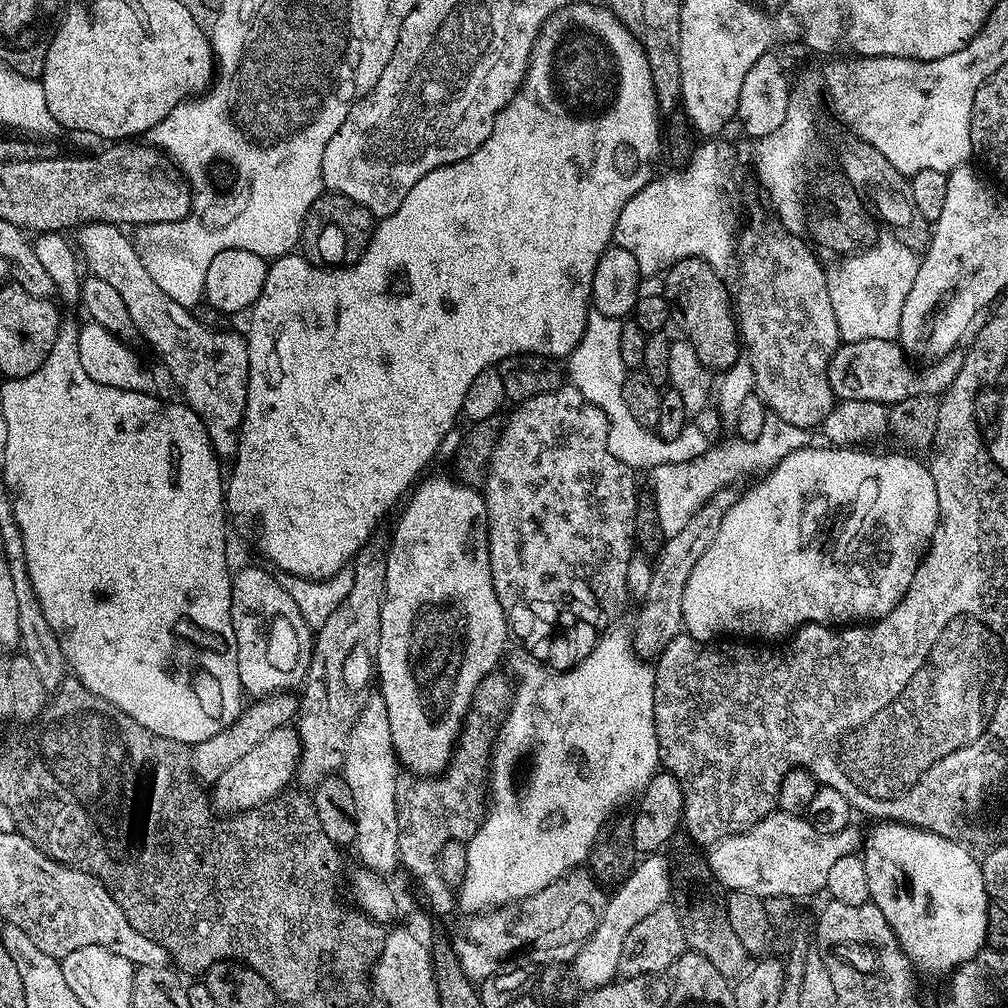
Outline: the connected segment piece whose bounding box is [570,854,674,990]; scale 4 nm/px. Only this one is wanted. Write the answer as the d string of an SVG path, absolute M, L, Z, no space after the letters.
M664 854L645 855L613 892L616 893L611 893L608 896L608 905L604 908L604 915L600 917L600 921L596 924L594 934L590 934L588 941L576 951L576 955L570 964L570 967L576 971L575 983L580 983L581 989L584 990L601 988L617 979L618 962L622 958L622 946L626 943L626 934L630 934L630 930L634 930L634 926L638 926L638 922L642 922L642 918L646 918L646 914L654 914L654 910L658 910L664 904L669 903L674 892L674 880L670 875L670 860L668 864Z

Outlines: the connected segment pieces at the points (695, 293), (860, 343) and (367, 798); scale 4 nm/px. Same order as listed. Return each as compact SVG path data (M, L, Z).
M682 258L663 273L662 295L668 302L671 319L694 346L698 358L713 373L723 374L736 364L742 354L734 300L724 289L725 277L715 272L702 258Z
M866 338L841 343L840 349L828 362L828 381L837 401L857 400L891 406L911 396L939 397L954 382L963 361L963 355L955 350L935 362L925 363L921 372L911 376L904 369L904 349L896 340Z
M378 692L368 697L366 706L351 727L342 775L354 799L356 826L354 848L355 851L358 850L358 856L363 863L361 865L378 876L387 876L386 874L395 867L398 868L400 864L396 802L400 763L393 748L385 698Z

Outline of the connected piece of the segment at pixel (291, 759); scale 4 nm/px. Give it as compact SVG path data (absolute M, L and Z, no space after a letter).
M295 727L274 730L267 738L262 738L254 750L249 750L239 762L234 762L218 782L211 785L210 799L213 809L220 814L239 814L251 808L261 808L268 800L281 795L297 775L300 767L300 735Z

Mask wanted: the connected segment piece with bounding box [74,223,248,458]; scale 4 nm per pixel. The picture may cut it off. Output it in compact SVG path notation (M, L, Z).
M86 224L75 233L74 244L91 275L102 278L126 302L126 314L130 314L130 322L134 322L137 337L145 340L160 355L166 371L172 375L174 383L180 387L183 403L196 411L202 418L202 426L206 426L206 434L210 434L210 442L217 456L221 458L235 457L240 445L240 427L244 421L246 410L246 394L248 393L248 341L236 332L215 332L212 328L204 328L200 320L192 317L193 313L183 308L170 294L166 294L150 278L146 266L142 262L137 245L128 241L123 227L114 224Z

